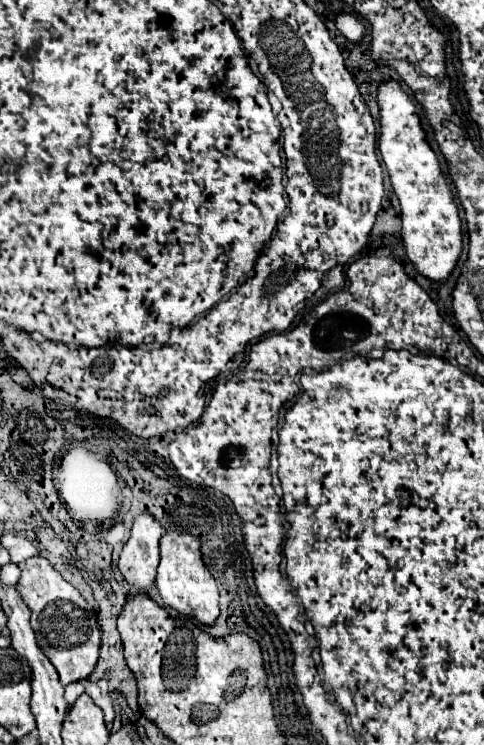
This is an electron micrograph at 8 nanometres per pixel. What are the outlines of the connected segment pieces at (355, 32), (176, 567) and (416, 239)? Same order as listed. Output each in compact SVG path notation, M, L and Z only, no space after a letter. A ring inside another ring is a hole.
M340 12L340 14L336 14L334 22L336 22L336 28L342 32L342 36L352 44L362 42L362 38L366 36L366 28L364 28L362 20L358 16L354 16L354 14Z
M166 532L160 538L160 566L156 586L166 606L194 618L202 624L212 624L218 618L218 586L202 560L200 540L188 532Z
M388 80L378 86L380 106L380 142L378 150L388 170L392 188L402 208L402 244L408 260L416 272L434 280L444 282L452 274L462 254L462 220L454 194L446 178L442 176L440 158L430 148L426 130L422 126L416 104L400 88L400 82Z

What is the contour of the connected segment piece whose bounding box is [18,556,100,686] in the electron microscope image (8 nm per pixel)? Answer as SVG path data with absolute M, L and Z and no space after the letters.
M42 556L20 564L22 576L18 580L18 592L32 610L32 630L40 650L48 656L60 674L62 686L88 678L98 662L100 652L100 628L92 606L80 596L80 592L68 584L60 572Z

